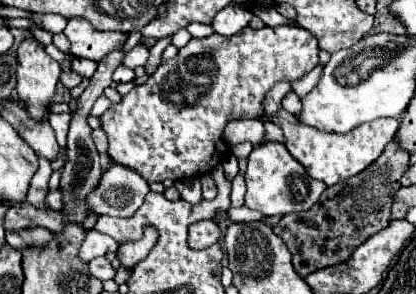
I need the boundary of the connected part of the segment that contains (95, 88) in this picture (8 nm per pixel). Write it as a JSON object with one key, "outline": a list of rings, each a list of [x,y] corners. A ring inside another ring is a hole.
{"outline":[[[117,50],[113,54],[109,54],[105,60],[99,62],[89,86],[85,88],[85,92],[79,96],[77,100],[77,108],[73,110],[73,116],[71,116],[71,128],[69,128],[69,134],[67,134],[67,162],[63,166],[63,172],[61,172],[61,182],[59,182],[59,192],[63,196],[63,208],[61,208],[61,214],[63,214],[63,224],[79,224],[83,226],[85,218],[89,216],[89,210],[87,210],[87,204],[85,204],[85,198],[91,190],[95,190],[95,186],[99,186],[99,180],[101,180],[101,164],[99,164],[99,152],[91,140],[91,126],[87,124],[87,116],[93,108],[93,102],[103,94],[103,90],[107,86],[113,86],[113,80],[111,80],[111,74],[113,70],[121,64],[123,60],[123,50]]]}

